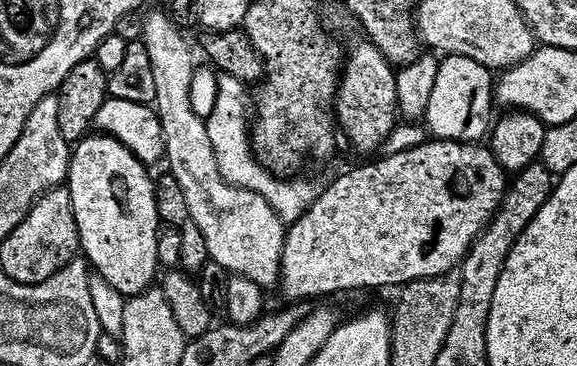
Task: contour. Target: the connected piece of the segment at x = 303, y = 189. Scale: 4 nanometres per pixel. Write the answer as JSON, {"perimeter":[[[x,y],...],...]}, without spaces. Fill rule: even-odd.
{"perimeter":[[[211,117],[206,120],[209,145],[211,146],[211,152],[215,155],[217,169],[223,172],[225,181],[265,197],[265,201],[269,201],[269,205],[283,220],[284,224],[290,225],[301,218],[302,214],[313,205],[320,193],[320,188],[315,187],[314,181],[311,179],[291,179],[295,177],[280,177],[268,171],[266,167],[256,166],[257,160],[251,150],[248,120],[235,119],[232,123],[226,123],[223,119],[215,118]],[[227,159],[235,159],[235,163],[239,167],[252,166],[254,168],[256,166],[255,171],[230,171],[227,168]]]}

